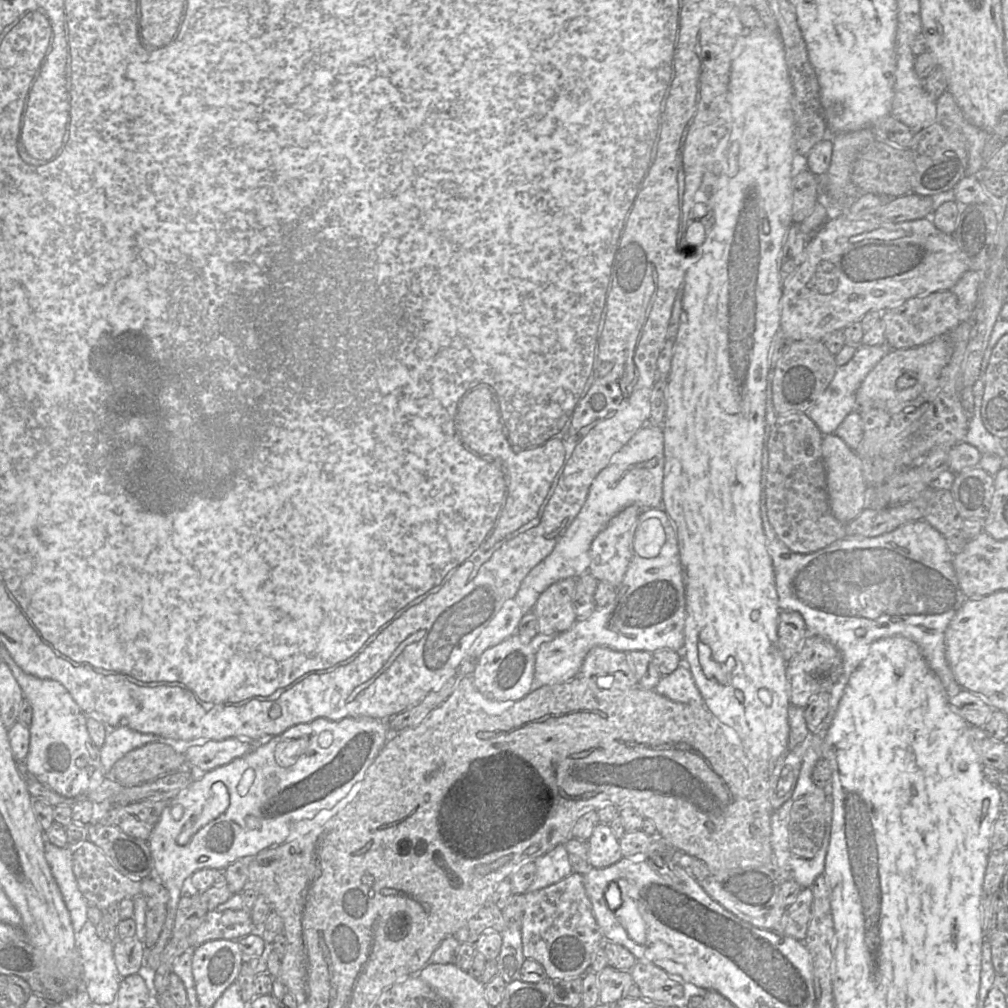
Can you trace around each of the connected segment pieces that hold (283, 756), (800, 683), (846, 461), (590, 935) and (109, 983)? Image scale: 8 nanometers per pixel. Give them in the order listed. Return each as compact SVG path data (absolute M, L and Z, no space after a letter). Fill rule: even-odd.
M361 716L346 717L337 720L328 718L317 718L310 722L294 725L279 735L276 735L272 738L268 738L262 742L256 743L253 749L246 755L236 758L226 765L217 767L209 772L202 774L198 779L194 780L185 791L179 793L175 798L168 802L167 806L165 807L160 816L158 823L152 831L150 838L148 839L148 844L153 860L153 876L155 876L168 891L168 903L166 905L167 915L157 943L151 949L145 949L144 967L148 967L149 970L156 970L160 965L161 954L167 943L172 938L172 931L174 927L179 900L190 889L191 876L196 871L203 868L226 869L227 866L229 866L237 860L250 860L262 850L268 849L273 846L282 845L285 838L287 838L287 836L293 829L295 823L303 819L311 819L321 810L333 808L342 798L344 798L348 794L348 792L352 789L352 787L355 784L363 780L367 769L374 762L375 758L378 756L378 754L386 744L387 740L392 734L387 721L389 720L379 720L372 717ZM247 770L252 770L254 772L254 780L247 794L241 796L238 793L237 787L242 778L242 775ZM249 816L254 816L259 819L260 823L258 828L248 827L246 819ZM201 856L205 856L207 858L205 862L199 861L199 858Z
M807 635L797 654L788 662L787 679L790 686L790 702L805 709L813 696L818 693L830 693L842 673L843 660L838 649L828 640Z
M827 434L822 440L822 456L826 468L826 482L831 511L835 518L848 524L868 505L869 488L862 474L859 456L836 434Z
M576 872L537 891L513 894L502 909L502 913L506 923L521 920L523 955L525 959L533 959L540 963L549 980L583 976L590 970L594 954L604 943L603 934L596 922L591 901L585 890L584 876Z
M89 920L78 933L75 933L75 943L83 968L82 985L87 991L90 1000L95 1004L110 1004L114 1002L117 997L120 982L123 979L115 964L114 943L101 939L97 935L94 925Z

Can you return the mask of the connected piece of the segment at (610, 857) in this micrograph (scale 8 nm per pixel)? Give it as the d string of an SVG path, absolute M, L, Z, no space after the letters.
M598 822L587 843L588 861L593 868L608 867L623 857L619 840L609 824Z

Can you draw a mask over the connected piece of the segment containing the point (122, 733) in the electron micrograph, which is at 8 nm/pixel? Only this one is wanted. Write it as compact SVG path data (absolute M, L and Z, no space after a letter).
M128 726L106 727L106 739L100 748L101 763L107 775L111 773L113 765L128 752L154 741L163 743L164 738L155 734L143 734L132 730Z

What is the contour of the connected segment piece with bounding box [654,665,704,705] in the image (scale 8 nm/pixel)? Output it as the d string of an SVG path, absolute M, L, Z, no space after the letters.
M680 665L673 673L662 676L654 690L675 702L704 705L704 700L694 682L692 673L685 666Z

